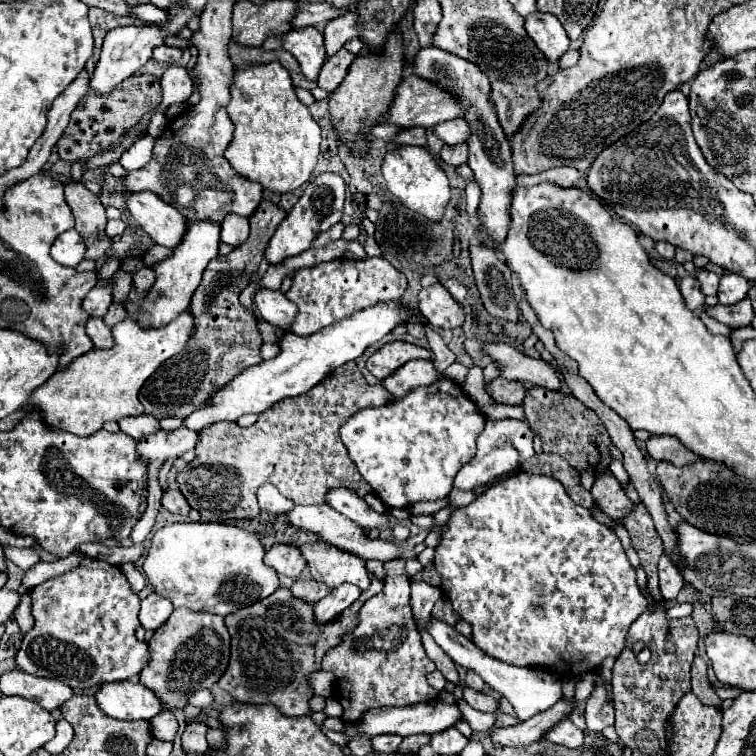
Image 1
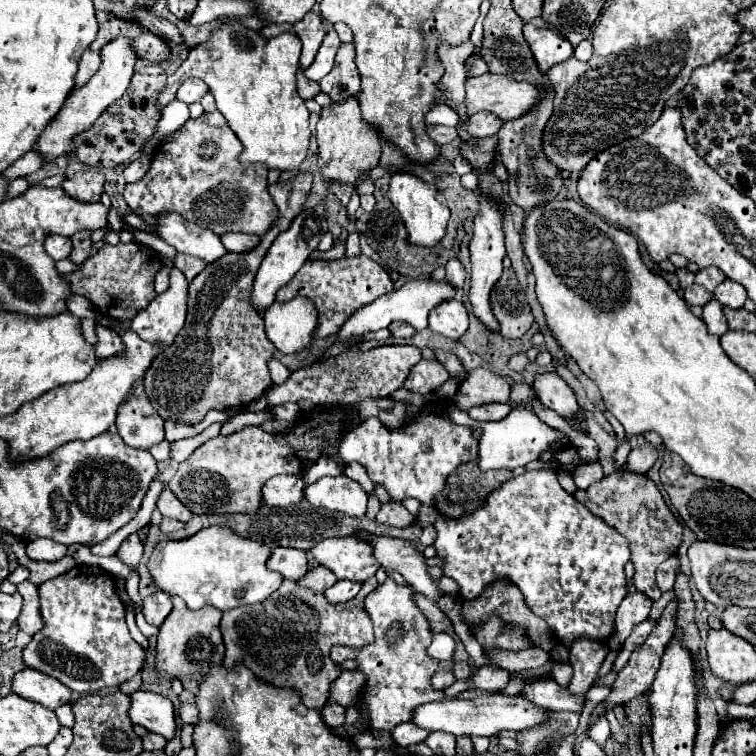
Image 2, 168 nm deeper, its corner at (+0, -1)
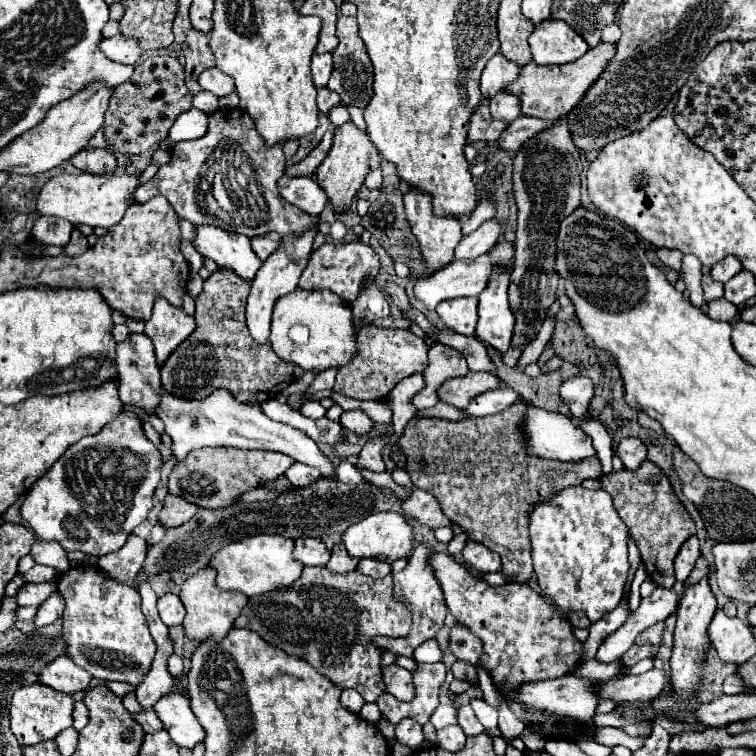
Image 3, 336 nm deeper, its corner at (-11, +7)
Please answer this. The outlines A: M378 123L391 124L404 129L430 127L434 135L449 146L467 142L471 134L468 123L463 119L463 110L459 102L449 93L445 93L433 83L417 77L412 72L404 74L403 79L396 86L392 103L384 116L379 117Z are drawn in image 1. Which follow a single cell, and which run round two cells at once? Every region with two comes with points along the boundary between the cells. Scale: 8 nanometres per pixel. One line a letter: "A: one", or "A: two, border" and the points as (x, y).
A: two, border (462, 116), (446, 119), (431, 127)

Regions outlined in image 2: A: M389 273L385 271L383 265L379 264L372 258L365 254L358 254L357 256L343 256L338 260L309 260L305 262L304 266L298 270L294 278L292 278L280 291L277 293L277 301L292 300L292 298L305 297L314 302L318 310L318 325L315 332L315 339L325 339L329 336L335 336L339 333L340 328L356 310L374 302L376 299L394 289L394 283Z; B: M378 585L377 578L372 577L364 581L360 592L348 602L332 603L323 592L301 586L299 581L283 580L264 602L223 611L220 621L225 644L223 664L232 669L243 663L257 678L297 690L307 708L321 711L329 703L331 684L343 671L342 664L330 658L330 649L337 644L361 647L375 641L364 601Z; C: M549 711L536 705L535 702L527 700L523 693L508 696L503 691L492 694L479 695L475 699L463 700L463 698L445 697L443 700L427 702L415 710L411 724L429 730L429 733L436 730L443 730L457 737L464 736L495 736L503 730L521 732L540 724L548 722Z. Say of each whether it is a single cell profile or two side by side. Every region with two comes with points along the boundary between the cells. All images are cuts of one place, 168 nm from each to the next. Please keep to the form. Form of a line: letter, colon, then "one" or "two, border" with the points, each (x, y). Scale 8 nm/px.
A: one
B: one
C: one

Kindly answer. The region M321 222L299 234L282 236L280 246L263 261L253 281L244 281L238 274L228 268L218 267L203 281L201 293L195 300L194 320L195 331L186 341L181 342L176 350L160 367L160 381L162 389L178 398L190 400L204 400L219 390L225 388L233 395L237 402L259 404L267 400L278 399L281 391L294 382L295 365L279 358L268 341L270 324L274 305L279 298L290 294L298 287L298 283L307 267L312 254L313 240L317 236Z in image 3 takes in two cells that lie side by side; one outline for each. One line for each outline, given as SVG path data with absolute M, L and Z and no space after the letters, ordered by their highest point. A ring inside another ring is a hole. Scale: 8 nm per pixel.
M318 220L316 224L299 234L282 236L280 246L263 261L259 271L256 272L246 304L246 321L251 337L259 345L268 342L274 305L279 298L290 294L298 287L301 274L307 267L312 254L313 240L320 232L319 224L321 222Z
M218 267L203 281L201 293L194 298L195 331L186 338L186 341L177 346L176 350L160 367L162 389L178 396L178 398L204 400L215 390L225 388L237 402L261 405L267 400L278 399L281 391L294 382L295 365L279 358L269 341L259 345L249 333L246 321L246 304L251 286L252 281L244 281L233 270L221 267Z

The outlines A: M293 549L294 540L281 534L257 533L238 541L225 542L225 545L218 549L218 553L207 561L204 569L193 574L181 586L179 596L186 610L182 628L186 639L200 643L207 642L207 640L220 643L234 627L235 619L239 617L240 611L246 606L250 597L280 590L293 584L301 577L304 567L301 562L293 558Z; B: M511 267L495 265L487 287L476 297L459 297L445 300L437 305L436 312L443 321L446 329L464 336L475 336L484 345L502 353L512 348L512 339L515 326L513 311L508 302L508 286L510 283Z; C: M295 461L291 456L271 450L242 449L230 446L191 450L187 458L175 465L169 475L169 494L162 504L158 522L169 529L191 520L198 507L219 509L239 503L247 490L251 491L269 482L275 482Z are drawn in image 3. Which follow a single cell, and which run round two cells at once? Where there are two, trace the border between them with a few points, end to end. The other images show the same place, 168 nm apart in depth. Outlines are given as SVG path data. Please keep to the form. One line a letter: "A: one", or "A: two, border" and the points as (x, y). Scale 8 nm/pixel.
A: two, border (204, 569), (210, 568), (215, 573), (214, 584), (221, 590), (234, 590), (249, 597)
B: two, border (476, 297), (477, 323), (474, 331), (475, 335)
C: two, border (169, 493), (182, 496), (198, 506)

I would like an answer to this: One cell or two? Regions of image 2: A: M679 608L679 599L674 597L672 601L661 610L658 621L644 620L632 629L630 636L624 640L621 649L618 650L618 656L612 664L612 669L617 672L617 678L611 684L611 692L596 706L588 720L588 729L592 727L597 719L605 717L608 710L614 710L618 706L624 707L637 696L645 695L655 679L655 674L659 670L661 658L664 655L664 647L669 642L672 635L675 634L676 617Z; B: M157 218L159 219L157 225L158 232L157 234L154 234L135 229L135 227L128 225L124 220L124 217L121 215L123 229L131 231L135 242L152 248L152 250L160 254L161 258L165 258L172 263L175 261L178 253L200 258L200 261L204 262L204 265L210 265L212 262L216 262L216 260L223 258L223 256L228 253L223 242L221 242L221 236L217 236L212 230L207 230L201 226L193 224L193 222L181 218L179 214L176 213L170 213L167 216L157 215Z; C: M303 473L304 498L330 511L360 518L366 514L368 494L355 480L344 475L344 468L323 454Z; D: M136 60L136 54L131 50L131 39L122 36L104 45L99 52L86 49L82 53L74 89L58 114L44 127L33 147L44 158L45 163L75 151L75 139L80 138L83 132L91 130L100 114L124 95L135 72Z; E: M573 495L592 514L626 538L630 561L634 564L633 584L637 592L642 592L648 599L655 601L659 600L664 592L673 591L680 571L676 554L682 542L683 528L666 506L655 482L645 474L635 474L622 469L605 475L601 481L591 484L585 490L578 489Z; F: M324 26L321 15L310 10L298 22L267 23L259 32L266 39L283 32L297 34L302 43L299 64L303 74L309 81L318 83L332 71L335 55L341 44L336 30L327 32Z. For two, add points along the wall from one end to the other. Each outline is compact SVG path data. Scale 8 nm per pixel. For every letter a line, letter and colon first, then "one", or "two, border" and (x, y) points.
A: two, border (656, 621), (643, 642), (631, 653), (625, 664), (616, 671)
B: two, border (156, 235), (163, 238), (178, 252)
C: two, border (343, 475), (325, 475), (305, 487)
D: two, border (99, 52), (101, 59), (99, 68), (83, 84), (75, 87)
E: two, border (675, 556), (673, 554), (668, 557), (655, 570), (656, 585), (663, 592)
F: two, border (327, 32), (313, 60), (303, 69)

